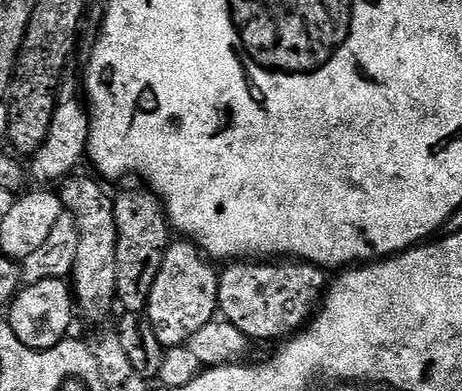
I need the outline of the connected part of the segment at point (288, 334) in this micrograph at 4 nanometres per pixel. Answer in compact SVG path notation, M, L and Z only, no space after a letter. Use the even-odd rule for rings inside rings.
M236 260L219 271L218 314L253 343L279 343L300 333L325 293L325 271L299 260Z

